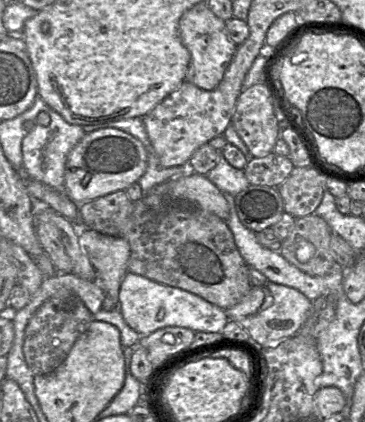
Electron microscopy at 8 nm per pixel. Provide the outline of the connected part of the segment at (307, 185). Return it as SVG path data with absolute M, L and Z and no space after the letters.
M308 164L296 165L278 187L285 212L294 218L313 214L324 194L323 178Z

